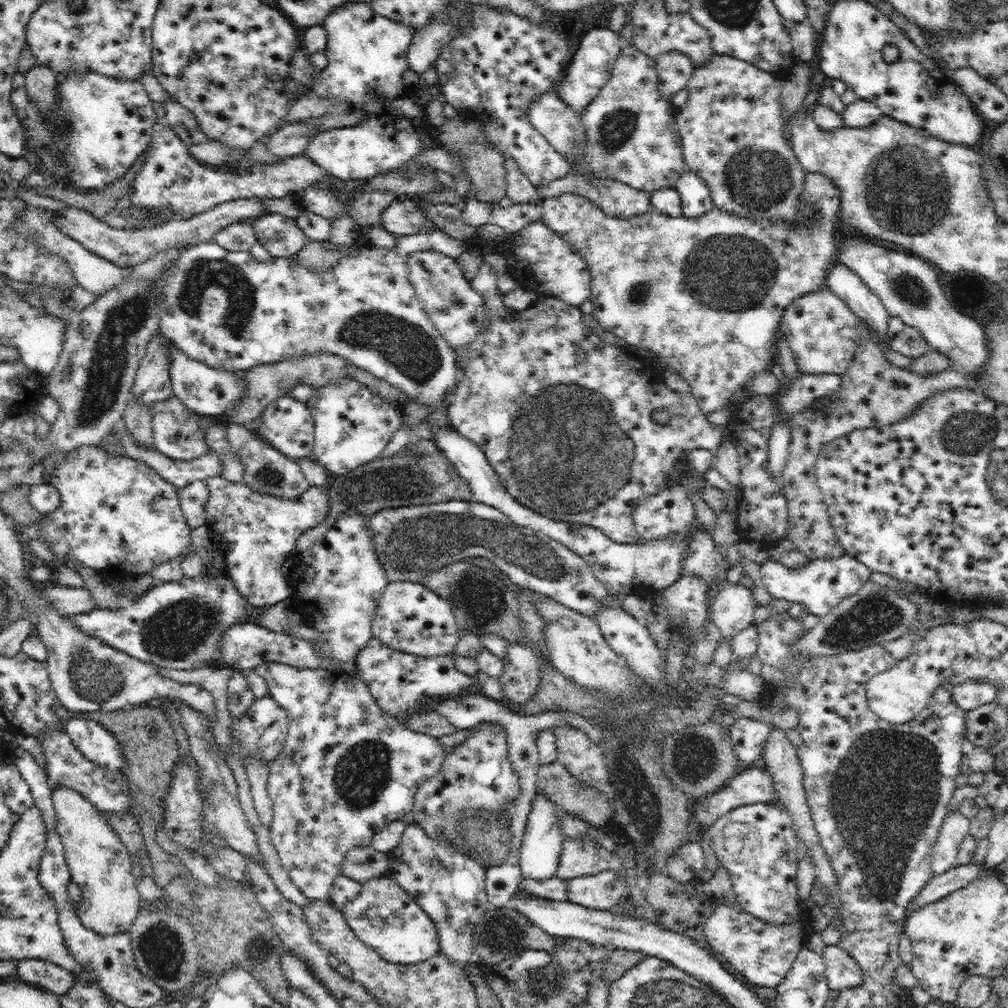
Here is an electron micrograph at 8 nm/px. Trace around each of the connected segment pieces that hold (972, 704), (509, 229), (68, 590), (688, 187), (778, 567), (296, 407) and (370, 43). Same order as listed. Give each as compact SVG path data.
M976 680L958 684L951 688L951 694L958 708L968 712L978 709L997 698L999 689L988 682Z
M542 201L538 203L525 203L514 205L510 208L501 208L494 205L492 212L492 223L504 228L508 234L516 233L528 226L531 222L540 220L542 216Z
M48 586L41 590L41 594L51 604L52 609L66 616L86 614L98 608L90 591L84 587Z
M685 171L676 182L675 189L680 194L682 217L698 218L712 210L710 189L694 173Z
M844 554L833 559L814 559L796 569L787 568L780 562L767 558L761 564L760 573L761 580L772 597L804 604L810 614L824 618L845 598L856 594L870 580L872 571L856 558Z
M286 395L270 402L263 414L262 423L255 429L262 438L276 450L295 460L312 457L315 424L306 403Z
M348 2L332 10L324 18L322 27L328 33L324 50L328 64L313 80L310 90L320 98L339 98L344 108L361 114L362 120L354 127L333 130L326 136L312 140L306 155L328 175L342 181L366 180L402 168L407 161L424 152L424 135L434 127L430 124L428 112L413 100L412 90L402 83L404 72L410 69L406 53L416 30L406 23L376 14L365 2Z

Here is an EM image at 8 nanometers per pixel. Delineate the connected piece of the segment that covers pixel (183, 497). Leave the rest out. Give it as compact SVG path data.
M206 479L195 480L178 490L178 498L182 509L186 525L193 528L198 528L206 523L206 513L204 506L208 500L208 483Z

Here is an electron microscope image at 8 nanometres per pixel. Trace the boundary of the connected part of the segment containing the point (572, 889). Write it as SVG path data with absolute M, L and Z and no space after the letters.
M611 870L568 879L566 885L568 901L598 910L613 910L623 897L631 894L625 877Z

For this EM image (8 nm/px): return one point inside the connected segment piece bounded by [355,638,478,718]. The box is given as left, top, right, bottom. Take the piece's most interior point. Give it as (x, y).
(400, 683)

